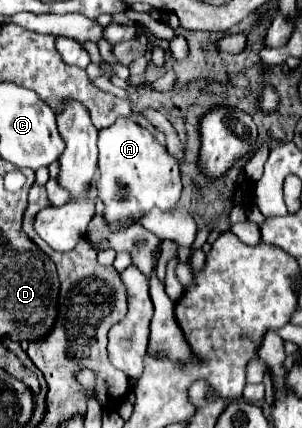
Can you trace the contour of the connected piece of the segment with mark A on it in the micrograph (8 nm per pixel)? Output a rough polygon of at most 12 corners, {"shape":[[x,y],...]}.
{"shape":[[134,119],[98,137],[106,225],[172,211],[176,159]]}

